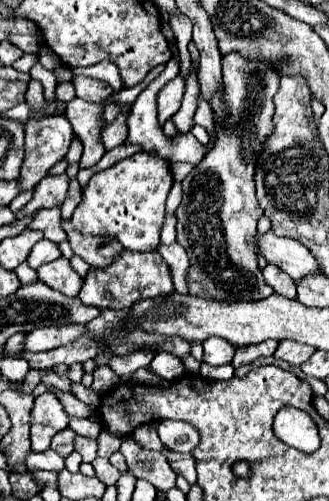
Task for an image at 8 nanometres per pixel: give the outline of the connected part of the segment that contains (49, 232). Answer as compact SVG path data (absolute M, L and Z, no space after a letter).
M51 207L51 209L37 211L33 221L27 227L43 231L45 237L49 241L55 241L55 243L61 243L61 241L67 239L67 233L61 229L61 207Z

